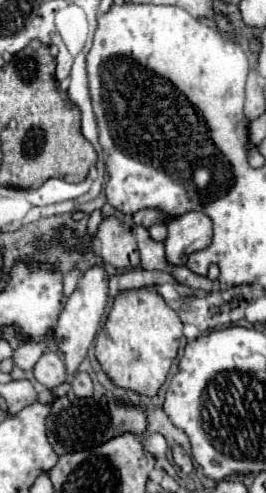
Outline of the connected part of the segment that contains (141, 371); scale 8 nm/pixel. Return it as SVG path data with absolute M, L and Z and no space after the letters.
M153 288L123 290L115 296L105 326L97 334L95 356L107 376L121 388L155 396L177 356L183 336L179 314Z

